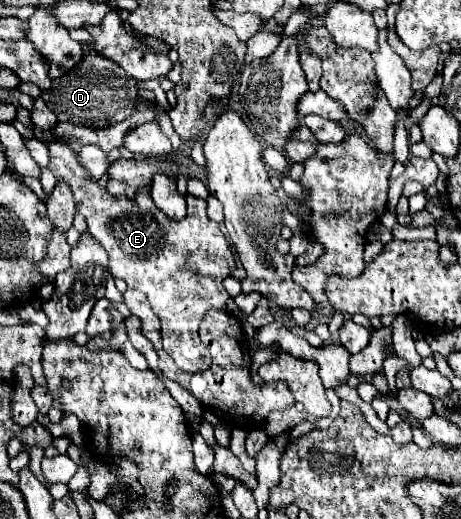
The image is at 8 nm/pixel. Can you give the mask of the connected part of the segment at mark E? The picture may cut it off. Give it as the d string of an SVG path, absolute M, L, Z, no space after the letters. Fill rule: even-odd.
M51 141L51 143L47 143L47 149L49 149L49 157L51 157L49 169L53 171L53 175L57 179L59 177L67 179L67 183L73 189L77 211L83 213L89 223L89 235L93 235L93 239L97 243L101 243L101 247L109 253L111 275L115 279L123 279L129 289L139 289L141 293L145 293L151 303L151 309L159 315L163 349L173 357L177 367L183 371L197 373L197 371L207 369L211 365L211 355L209 355L209 349L201 343L197 329L207 311L211 311L211 309L225 311L231 295L225 291L223 279L229 275L231 267L235 267L235 257L229 247L229 241L225 239L221 227L207 217L207 203L203 199L186 194L187 216L183 221L173 221L173 219L165 217L157 207L145 209L145 205L151 203L147 189L141 189L141 197L137 197L133 201L129 201L129 199L117 201L117 197L107 193L107 189L99 187L99 183L93 181L89 177L89 173L85 173L85 167L81 165L81 161L77 161L77 155L71 149L67 149L67 145L63 145L59 141Z

